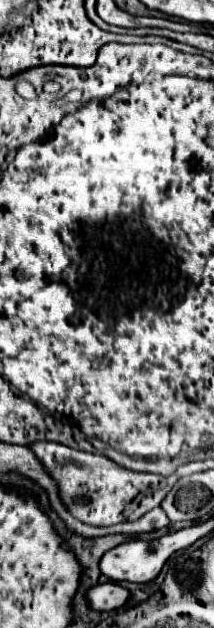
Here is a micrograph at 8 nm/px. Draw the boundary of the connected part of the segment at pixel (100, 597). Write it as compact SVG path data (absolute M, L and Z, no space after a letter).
M116 583L96 585L88 591L90 607L96 611L114 611L114 609L122 607L128 599L130 599L130 591Z

